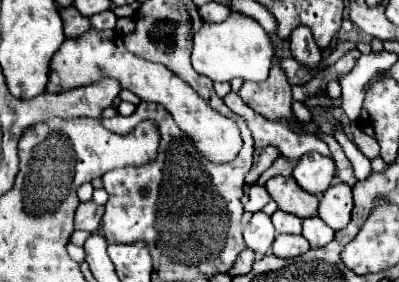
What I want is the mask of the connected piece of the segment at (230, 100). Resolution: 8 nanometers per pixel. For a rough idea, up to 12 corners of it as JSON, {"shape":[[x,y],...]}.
{"shape":[[237,93],[223,101],[241,115],[255,147],[277,147],[281,157],[297,161],[311,151],[329,155],[321,139],[297,135],[265,119]]}

